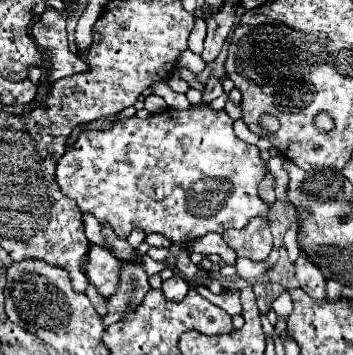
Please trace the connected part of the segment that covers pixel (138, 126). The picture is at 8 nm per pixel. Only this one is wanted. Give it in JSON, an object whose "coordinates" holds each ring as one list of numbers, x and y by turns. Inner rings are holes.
{"coordinates":[[201,103,185,111,165,109,147,119,121,119,103,131,81,131,57,161,57,183,67,197,77,201,81,213,91,213,101,225,111,225,119,239,127,239,133,229,141,229,145,235,161,233,171,243,187,245,209,231,243,229,251,217,267,217,269,205,257,195,263,169,259,149,235,135,233,119,225,111,213,111]]}

